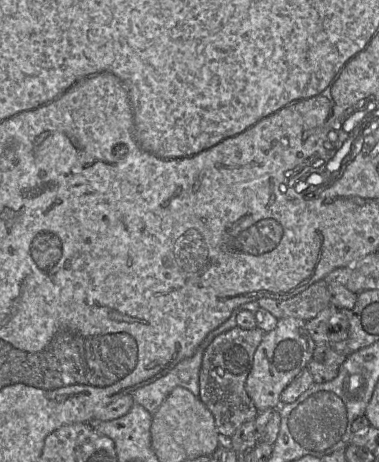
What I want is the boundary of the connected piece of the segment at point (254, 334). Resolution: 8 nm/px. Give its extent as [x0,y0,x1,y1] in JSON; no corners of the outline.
[198,326,264,440]

